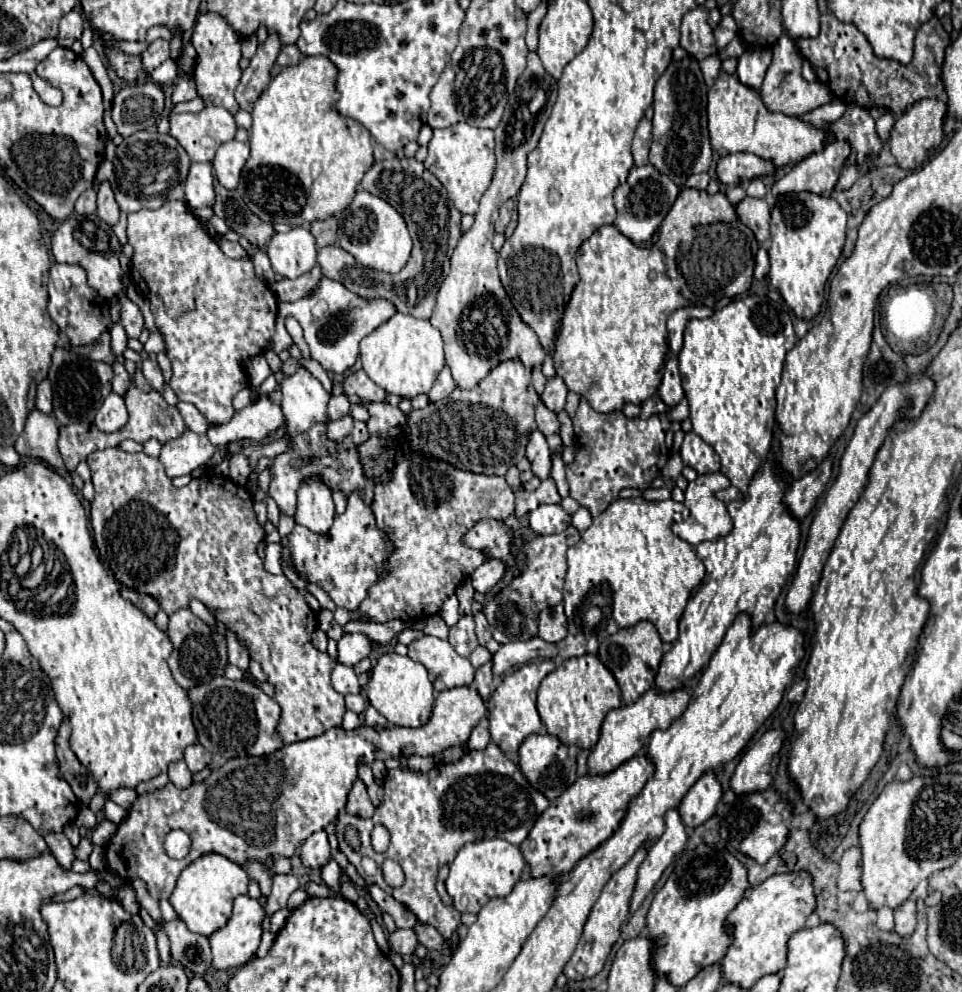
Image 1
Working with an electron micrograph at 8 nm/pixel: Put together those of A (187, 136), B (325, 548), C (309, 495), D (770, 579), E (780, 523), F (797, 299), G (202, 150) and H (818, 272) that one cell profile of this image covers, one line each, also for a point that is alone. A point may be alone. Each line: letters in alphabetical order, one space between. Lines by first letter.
A G
B
C
D E
F H

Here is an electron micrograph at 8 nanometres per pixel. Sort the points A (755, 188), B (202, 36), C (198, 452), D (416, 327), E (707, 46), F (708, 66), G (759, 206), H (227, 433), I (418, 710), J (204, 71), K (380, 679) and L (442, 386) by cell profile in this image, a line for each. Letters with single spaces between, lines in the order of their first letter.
A
B J
C
D
E
F
G
H
I K
L

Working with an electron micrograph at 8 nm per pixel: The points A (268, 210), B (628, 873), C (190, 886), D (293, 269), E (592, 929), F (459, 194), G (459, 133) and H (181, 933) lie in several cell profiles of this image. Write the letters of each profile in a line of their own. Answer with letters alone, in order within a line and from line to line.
A
B E
C
D
F G
H

